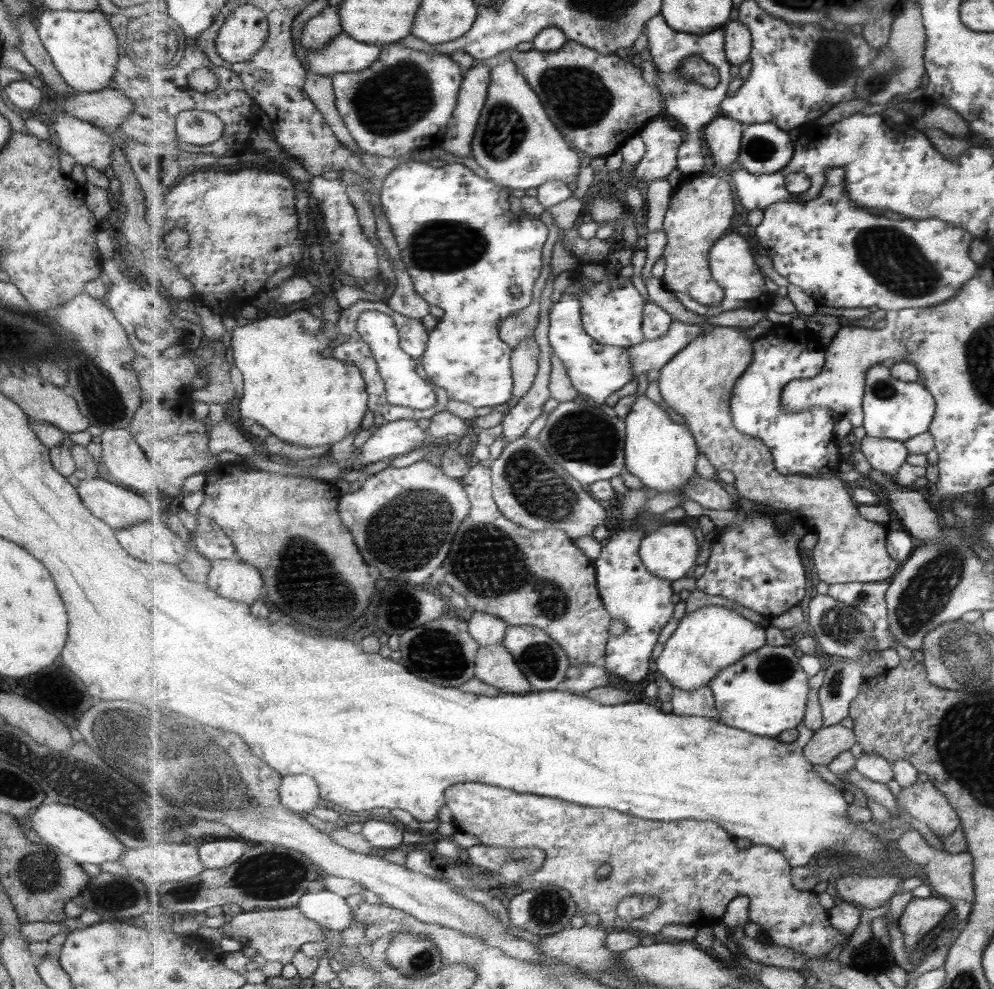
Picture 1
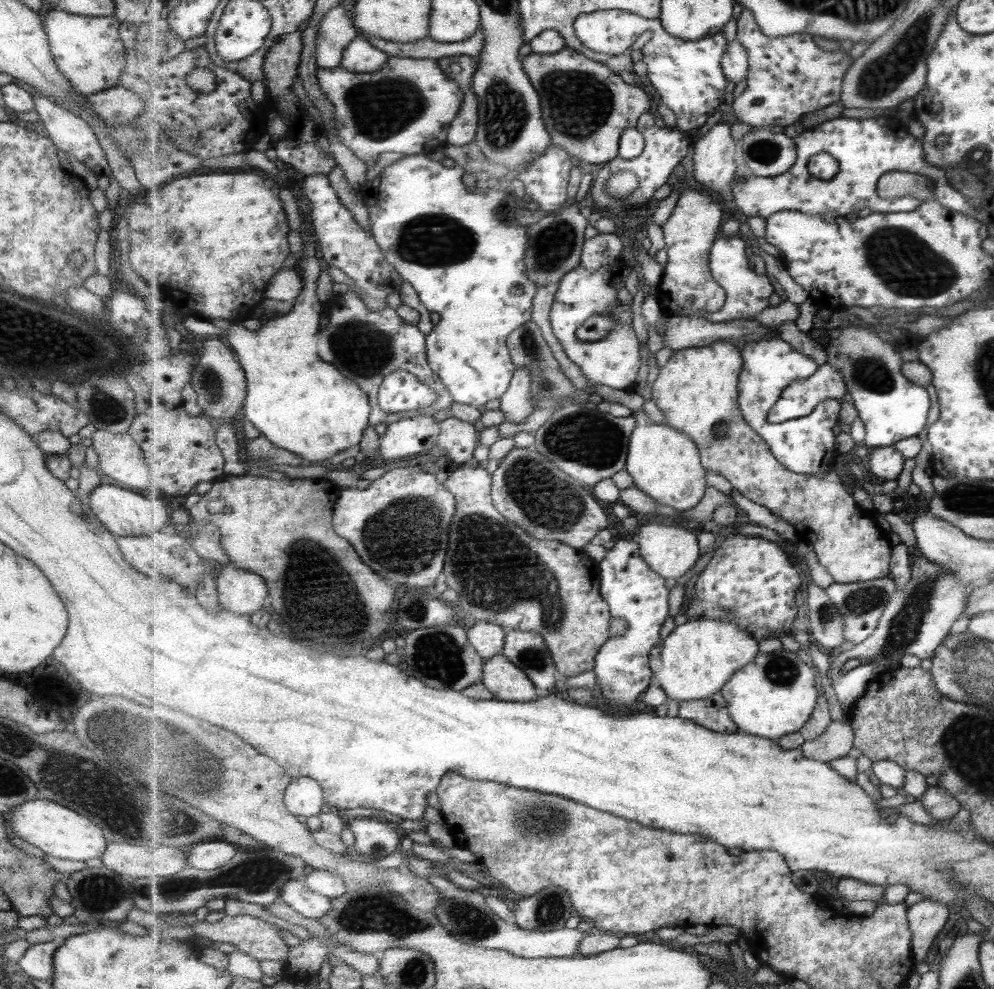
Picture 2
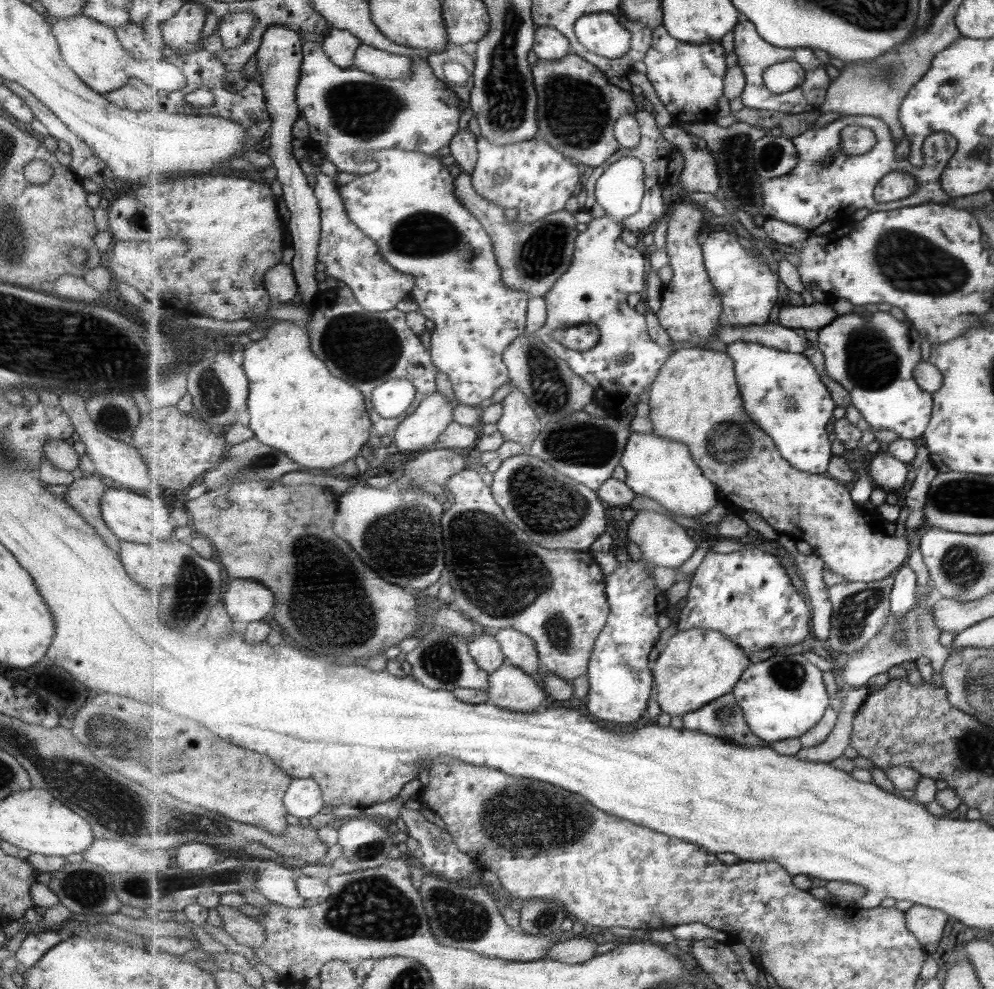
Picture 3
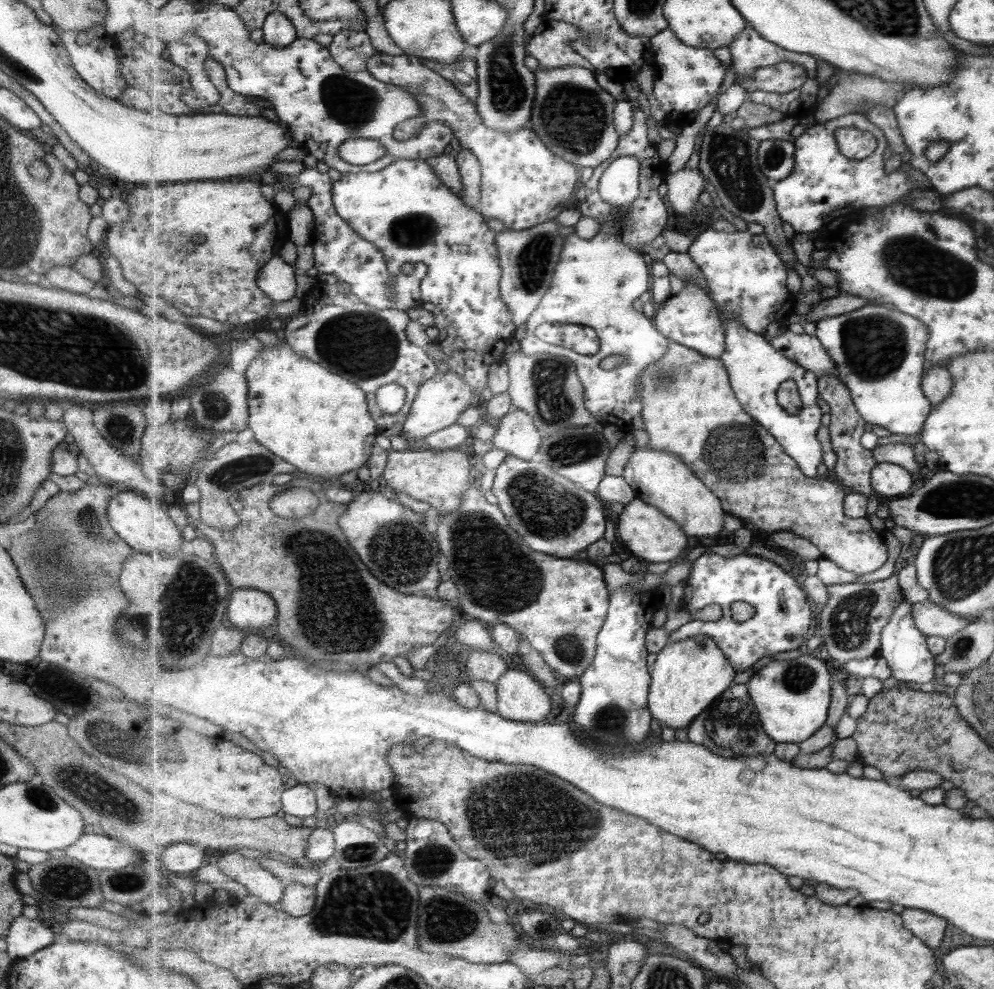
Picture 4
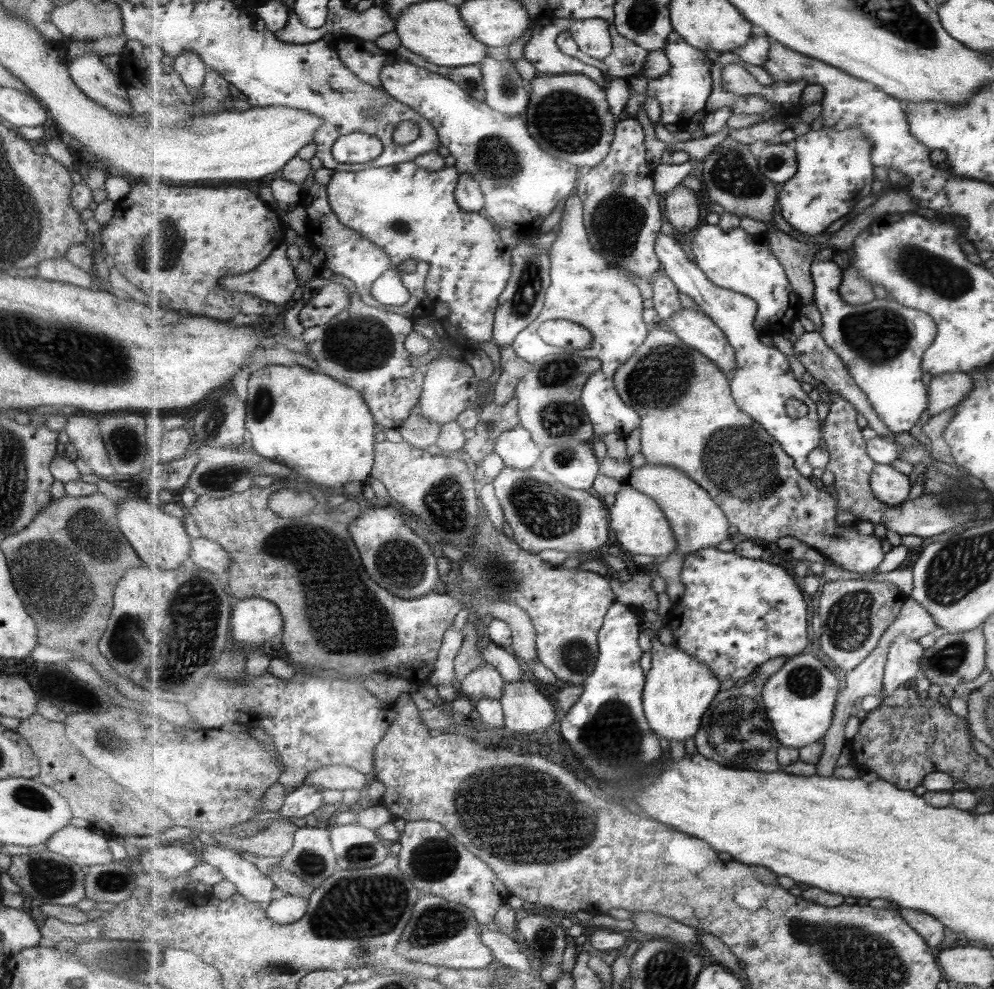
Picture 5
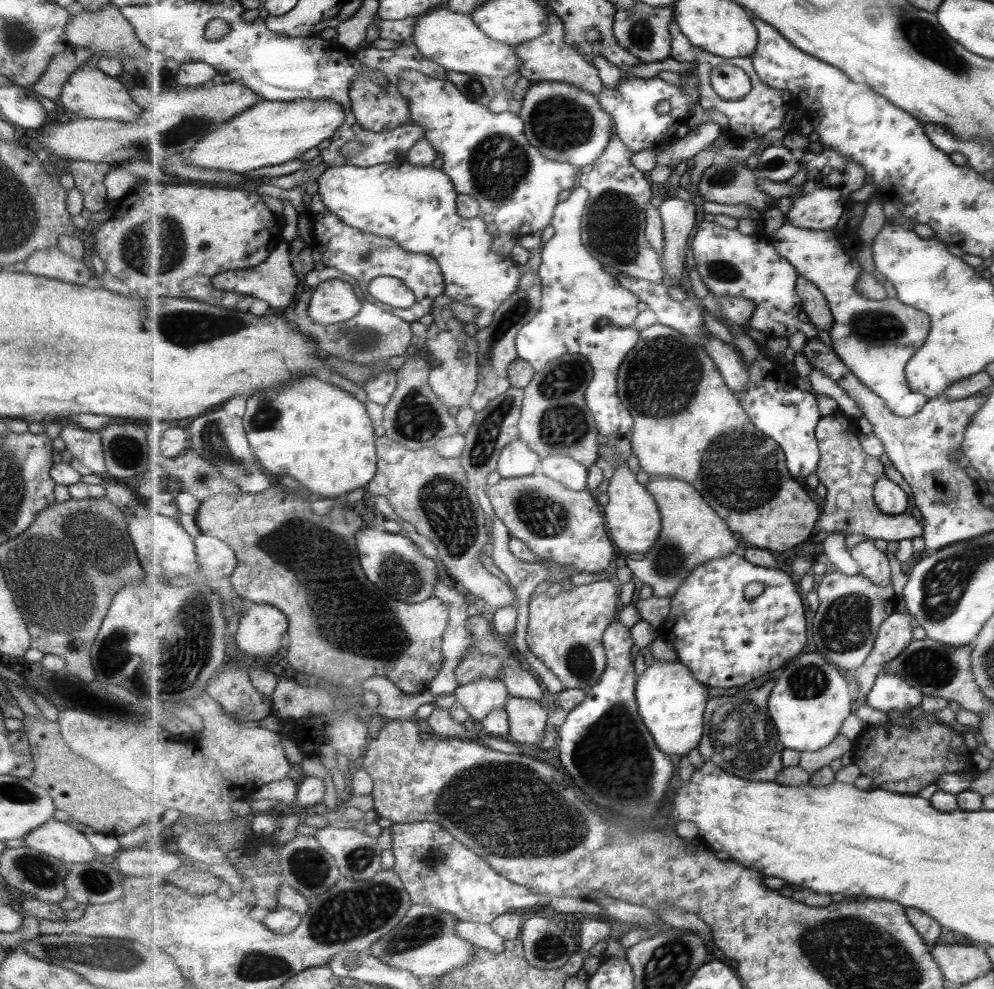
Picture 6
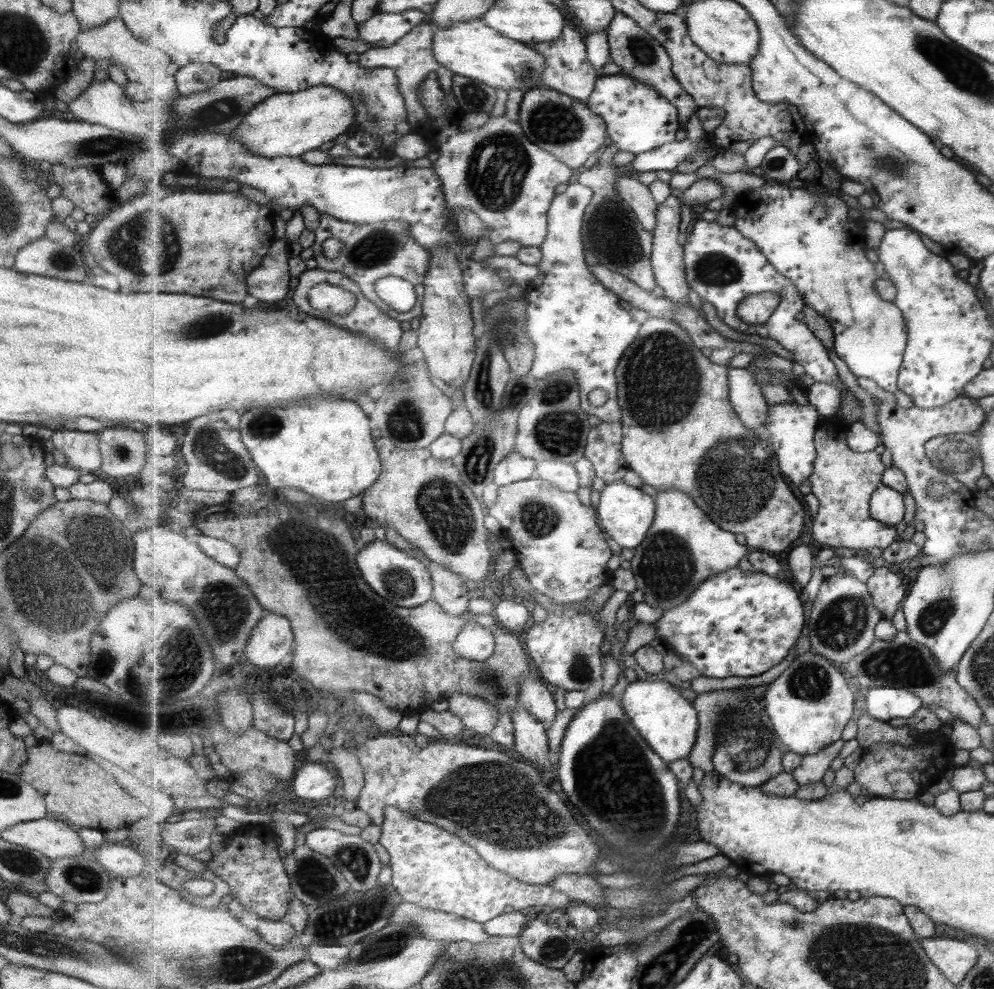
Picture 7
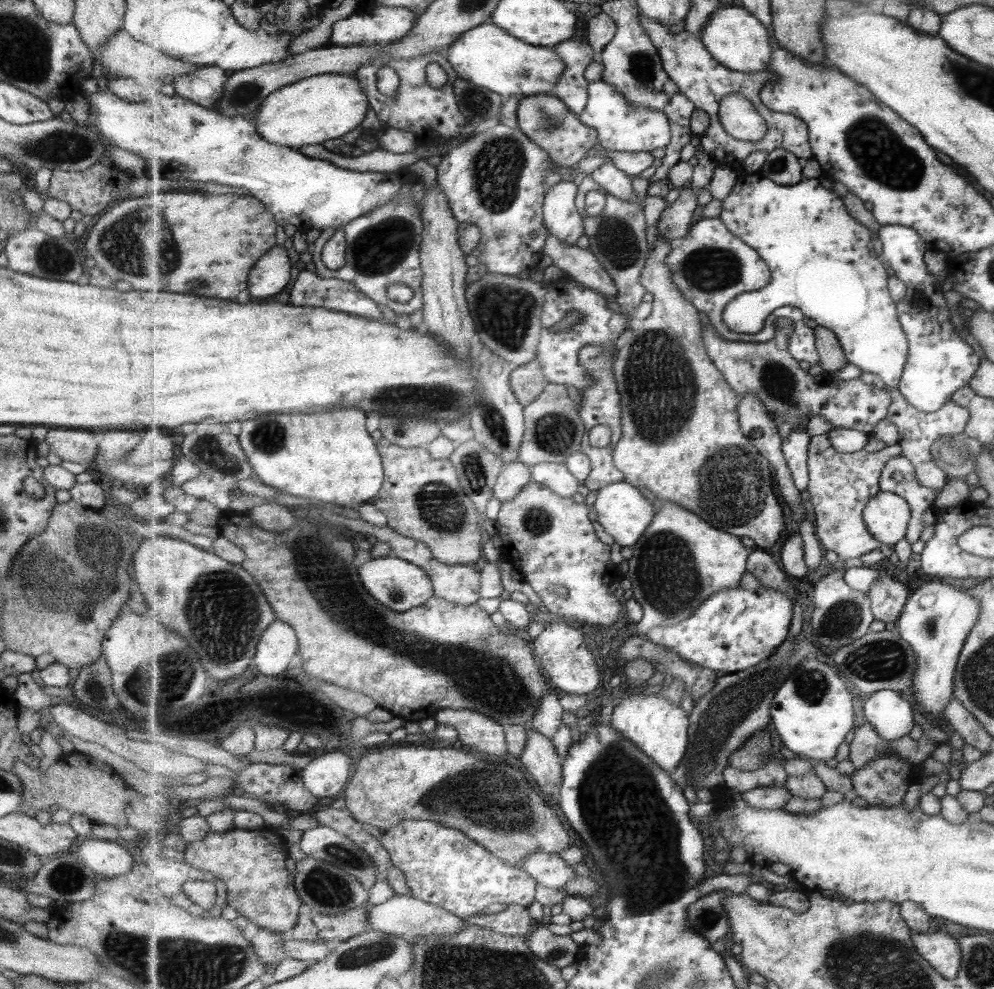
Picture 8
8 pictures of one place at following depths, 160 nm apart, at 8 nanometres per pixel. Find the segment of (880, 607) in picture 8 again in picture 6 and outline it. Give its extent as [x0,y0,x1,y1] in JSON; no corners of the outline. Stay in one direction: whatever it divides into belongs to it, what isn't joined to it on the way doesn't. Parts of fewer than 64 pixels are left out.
[850,540,893,586]

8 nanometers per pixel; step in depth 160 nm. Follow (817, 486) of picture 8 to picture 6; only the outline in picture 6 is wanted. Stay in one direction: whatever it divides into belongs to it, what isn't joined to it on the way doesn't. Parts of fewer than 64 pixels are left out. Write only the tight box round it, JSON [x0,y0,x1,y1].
[812,410,924,544]

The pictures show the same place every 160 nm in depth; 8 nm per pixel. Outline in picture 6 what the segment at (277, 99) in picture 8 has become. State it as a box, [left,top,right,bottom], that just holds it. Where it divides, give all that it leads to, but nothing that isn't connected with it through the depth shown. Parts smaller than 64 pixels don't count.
[185,100,346,174]

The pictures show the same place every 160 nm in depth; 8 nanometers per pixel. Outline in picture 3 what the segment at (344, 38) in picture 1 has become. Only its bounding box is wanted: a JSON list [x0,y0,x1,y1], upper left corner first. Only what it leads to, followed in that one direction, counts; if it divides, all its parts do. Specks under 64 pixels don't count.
[355,43,412,80]

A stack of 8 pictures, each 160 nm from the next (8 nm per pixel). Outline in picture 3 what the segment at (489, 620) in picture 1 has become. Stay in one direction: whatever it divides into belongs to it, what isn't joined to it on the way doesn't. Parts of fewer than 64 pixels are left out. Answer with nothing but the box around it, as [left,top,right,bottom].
[469,630,508,675]

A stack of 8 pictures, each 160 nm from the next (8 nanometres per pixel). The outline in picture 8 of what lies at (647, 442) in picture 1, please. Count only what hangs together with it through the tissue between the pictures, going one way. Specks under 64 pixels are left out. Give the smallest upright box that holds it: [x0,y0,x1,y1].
[624,502,753,637]

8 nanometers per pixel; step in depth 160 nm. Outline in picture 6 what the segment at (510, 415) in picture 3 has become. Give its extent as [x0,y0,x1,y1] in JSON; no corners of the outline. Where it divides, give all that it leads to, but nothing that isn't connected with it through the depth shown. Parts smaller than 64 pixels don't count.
[498,438,541,478]

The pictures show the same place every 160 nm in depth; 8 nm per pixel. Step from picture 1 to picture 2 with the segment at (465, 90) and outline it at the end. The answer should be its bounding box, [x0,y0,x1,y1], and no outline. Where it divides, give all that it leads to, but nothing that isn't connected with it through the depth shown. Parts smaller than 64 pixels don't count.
[448,90,479,146]

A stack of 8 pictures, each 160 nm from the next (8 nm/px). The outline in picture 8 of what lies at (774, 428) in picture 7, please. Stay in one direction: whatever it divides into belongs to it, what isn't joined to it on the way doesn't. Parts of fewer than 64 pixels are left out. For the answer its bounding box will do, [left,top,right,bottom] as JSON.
[782,428,812,492]

